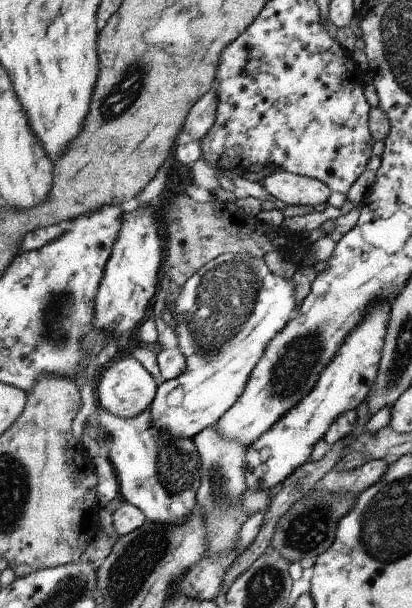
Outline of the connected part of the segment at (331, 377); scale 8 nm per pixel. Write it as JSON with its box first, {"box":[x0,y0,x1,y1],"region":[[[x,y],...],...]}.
{"box":[245,302,390,495],"region":[[[377,302],[369,308],[361,324],[345,338],[343,346],[337,350],[335,358],[319,374],[315,388],[301,398],[301,402],[291,408],[281,420],[277,420],[271,430],[259,436],[247,449],[245,458],[245,482],[249,490],[263,490],[273,495],[297,468],[310,461],[314,446],[325,436],[331,424],[345,412],[356,410],[366,400],[377,378],[381,351],[385,342],[390,302]]]}

